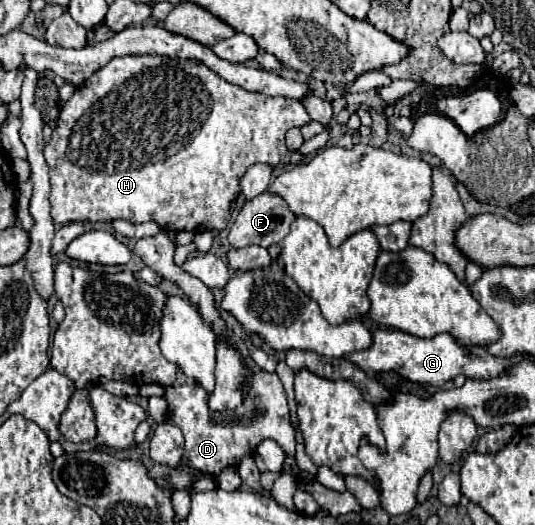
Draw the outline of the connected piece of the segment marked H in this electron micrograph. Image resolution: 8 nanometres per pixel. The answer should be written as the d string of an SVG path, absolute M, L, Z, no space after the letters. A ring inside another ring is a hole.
M119 56L113 58L107 66L103 66L99 72L95 72L89 80L85 80L73 94L71 100L65 102L57 128L53 130L51 142L45 144L45 160L51 170L51 216L55 224L65 224L65 222L105 222L107 218L111 220L129 220L133 224L143 224L143 222L157 222L163 230L225 230L229 222L229 206L231 202L239 196L241 192L241 178L247 172L249 166L253 164L269 164L273 168L285 166L285 164L297 164L303 160L303 154L289 152L285 146L285 132L289 128L301 128L309 124L311 118L305 110L299 110L299 100L285 98L285 96L265 96L257 92L247 92L243 88L237 88L235 84L229 84L221 76L217 76L213 70L209 70L205 64L197 60L177 60L177 58L167 58L167 56Z

